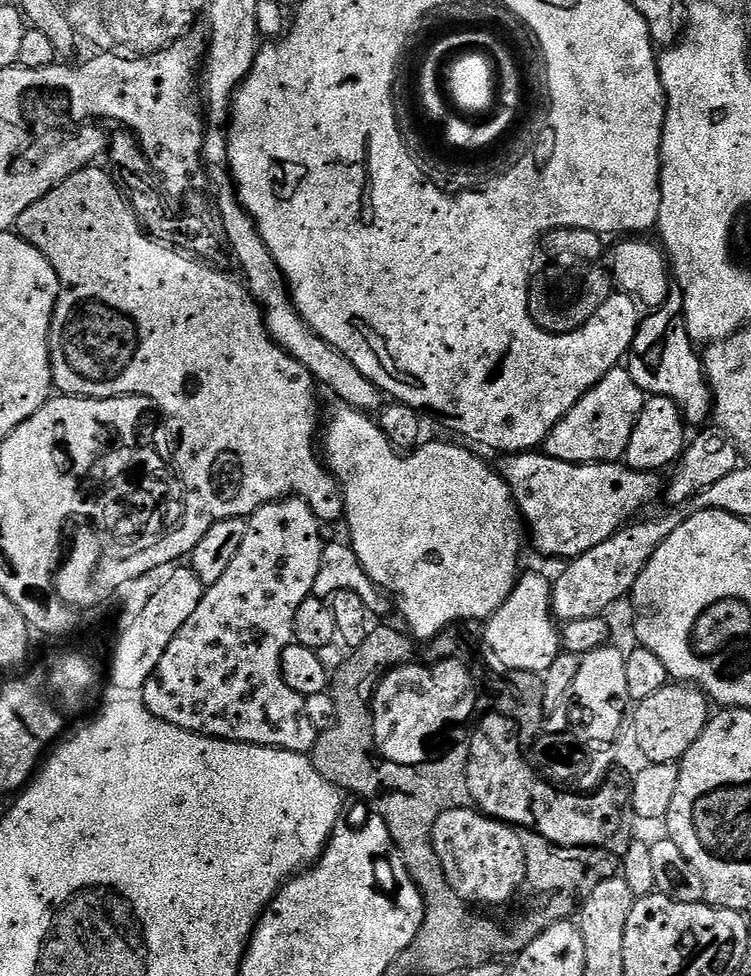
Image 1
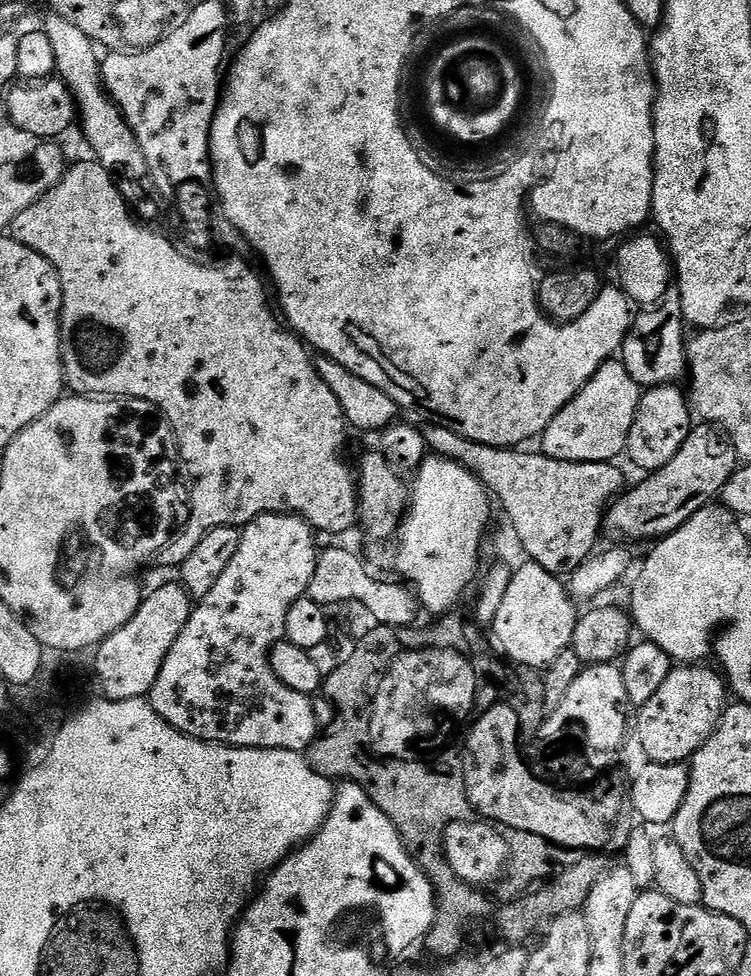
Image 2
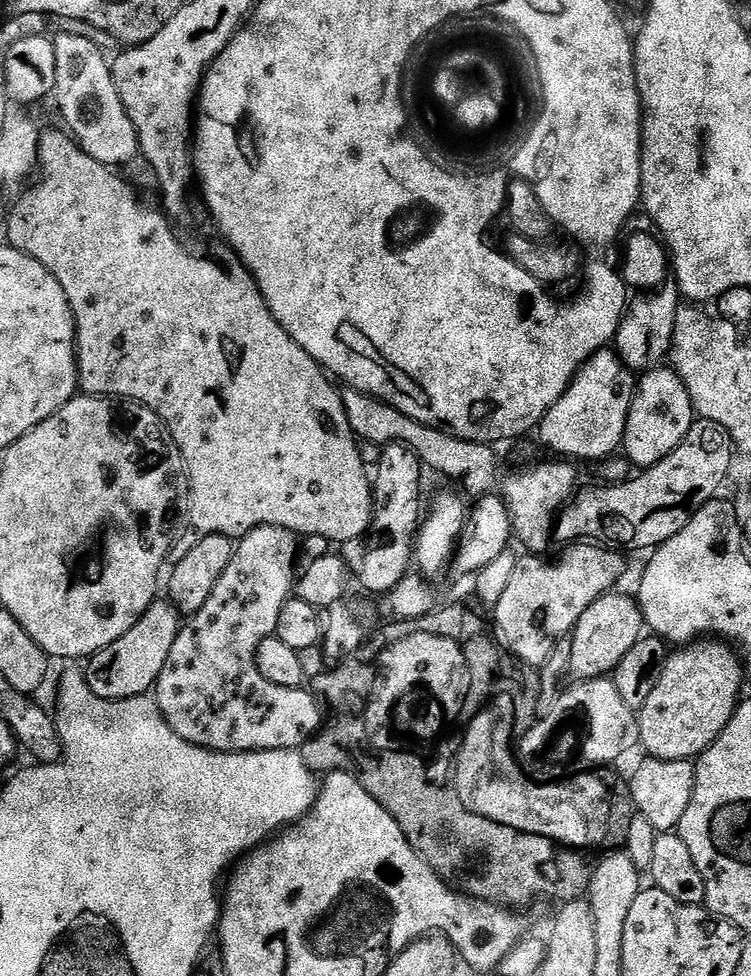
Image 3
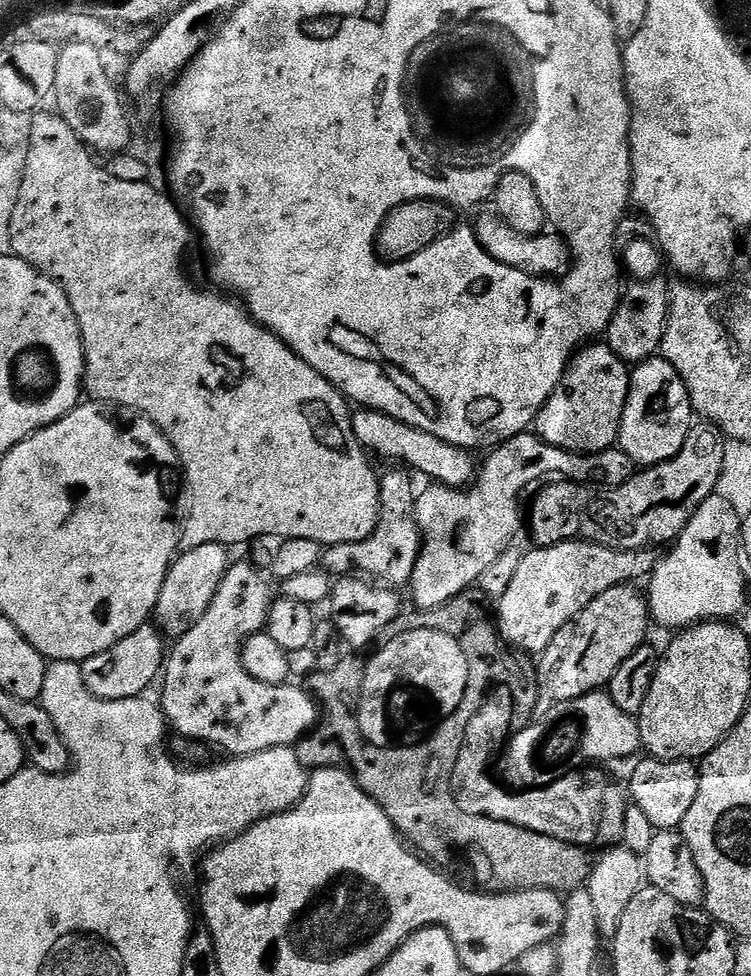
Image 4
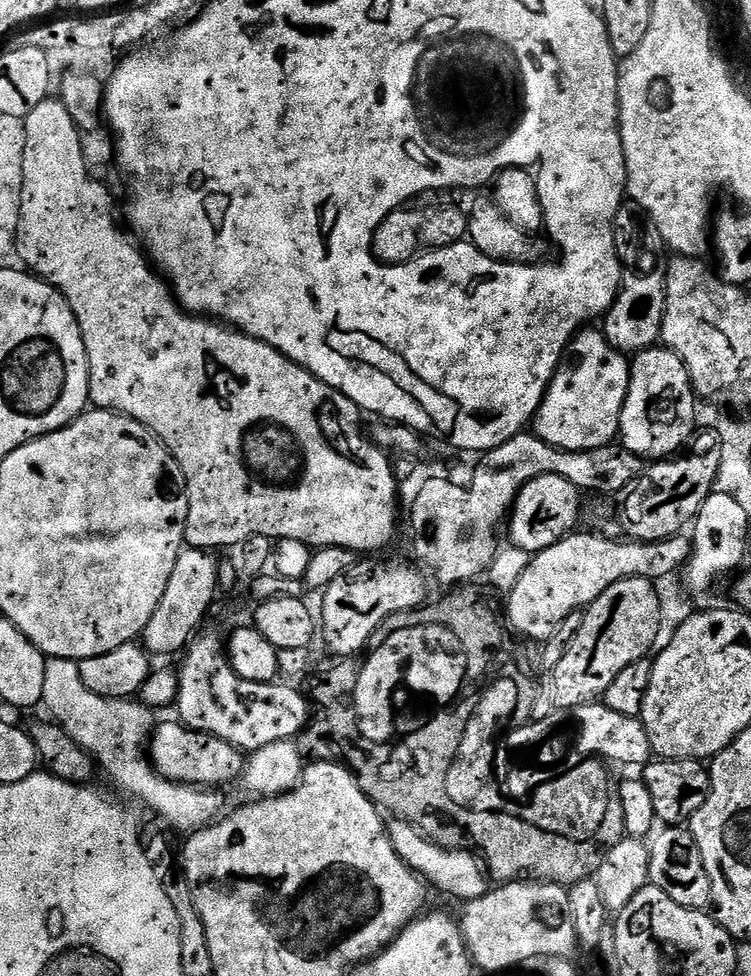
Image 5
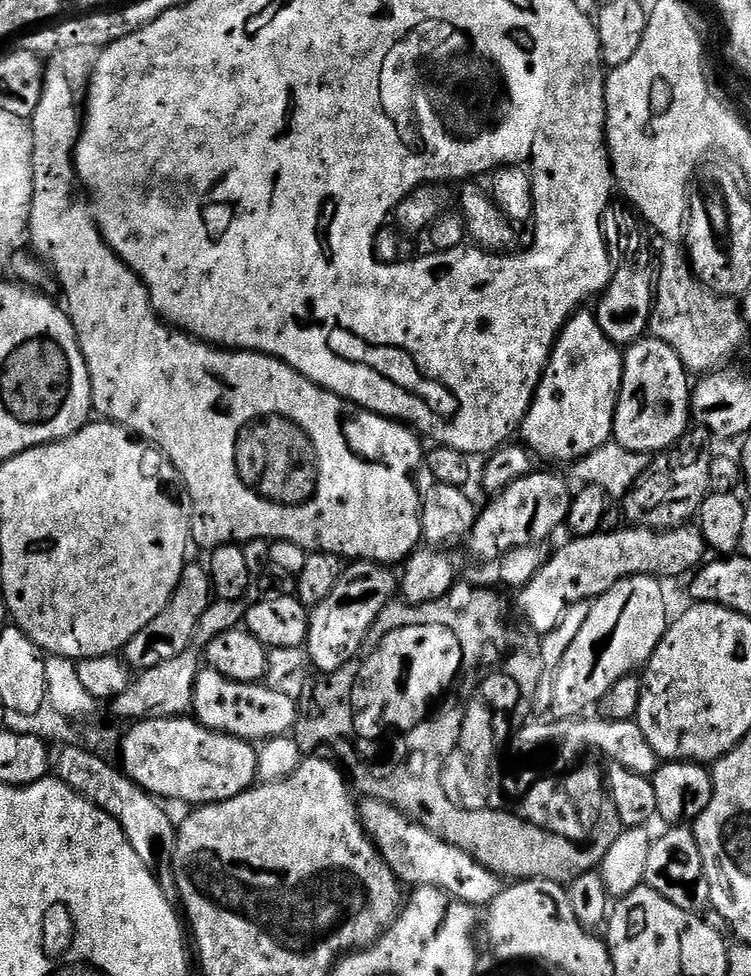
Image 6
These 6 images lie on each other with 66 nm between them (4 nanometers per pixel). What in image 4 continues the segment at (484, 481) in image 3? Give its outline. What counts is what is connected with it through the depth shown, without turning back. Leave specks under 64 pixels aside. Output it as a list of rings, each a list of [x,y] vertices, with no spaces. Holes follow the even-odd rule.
[[[353,411],[352,425],[354,438],[358,438],[365,452],[369,454],[377,452],[384,460],[396,460],[392,462],[407,466],[413,473],[416,471],[429,476],[432,479],[429,481],[437,485],[460,490],[471,485],[477,475],[478,464],[477,461],[472,461],[473,453],[469,449],[459,448],[450,442],[442,442],[442,438],[434,438],[434,434],[426,434],[426,430],[418,430],[398,418],[387,416],[385,412]]]

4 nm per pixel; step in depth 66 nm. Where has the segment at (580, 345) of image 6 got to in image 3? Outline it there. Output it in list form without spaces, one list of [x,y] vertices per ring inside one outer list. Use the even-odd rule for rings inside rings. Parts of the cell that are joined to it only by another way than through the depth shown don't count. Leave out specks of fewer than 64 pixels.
[[[615,351],[595,352],[580,367],[566,394],[562,394],[562,398],[558,398],[556,405],[544,415],[538,429],[541,442],[550,451],[557,452],[560,458],[591,462],[609,459],[615,453],[612,451],[615,448],[617,451],[624,443],[630,406],[637,391],[638,384],[633,373]]]

